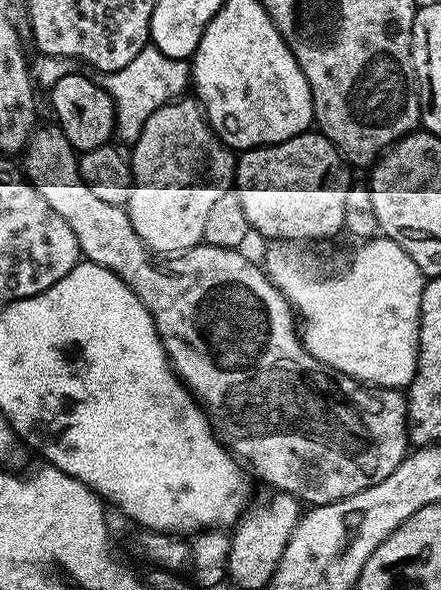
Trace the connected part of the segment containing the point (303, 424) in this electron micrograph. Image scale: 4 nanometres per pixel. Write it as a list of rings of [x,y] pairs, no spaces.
[[[49,122],[46,128],[40,128],[38,127],[30,135],[29,142],[23,149],[26,172],[24,175],[29,183],[36,186],[39,194],[43,194],[43,198],[47,198],[47,206],[51,206],[51,210],[55,210],[55,214],[59,214],[59,218],[63,218],[63,222],[67,222],[67,226],[71,226],[81,247],[82,257],[88,263],[98,264],[114,272],[136,294],[139,302],[143,302],[143,306],[155,322],[157,333],[165,347],[165,353],[169,356],[170,364],[173,365],[173,371],[177,373],[181,383],[193,393],[201,407],[205,409],[213,425],[213,430],[217,433],[218,440],[237,457],[238,461],[248,465],[251,472],[251,467],[253,467],[252,475],[254,477],[257,475],[259,479],[266,480],[273,490],[286,492],[289,496],[295,497],[302,505],[316,506],[339,502],[343,498],[351,498],[351,494],[359,494],[359,490],[367,490],[367,486],[375,486],[375,482],[383,482],[383,478],[387,478],[387,474],[393,473],[395,466],[399,466],[399,462],[403,462],[403,458],[411,448],[409,443],[409,401],[404,391],[395,388],[366,387],[360,380],[351,378],[334,368],[328,368],[323,362],[316,360],[305,349],[304,339],[299,335],[299,320],[293,311],[293,305],[269,281],[264,267],[258,261],[256,264],[255,261],[248,260],[243,254],[244,251],[223,246],[211,246],[202,242],[180,254],[162,256],[154,254],[143,242],[143,238],[139,238],[139,234],[135,234],[135,226],[131,226],[131,218],[124,207],[111,206],[111,202],[103,202],[96,194],[91,194],[90,188],[86,186],[81,177],[78,153],[71,146],[71,142],[67,142],[63,130],[53,122]]]

